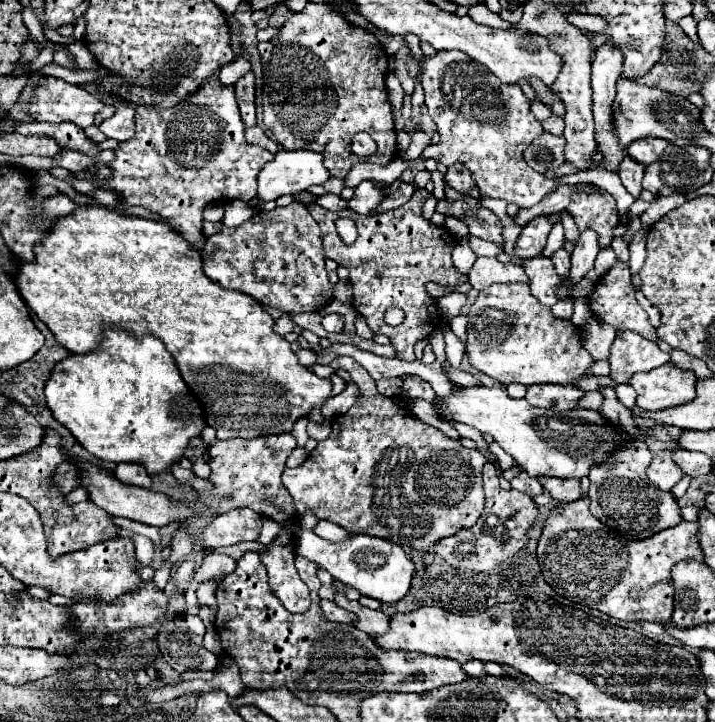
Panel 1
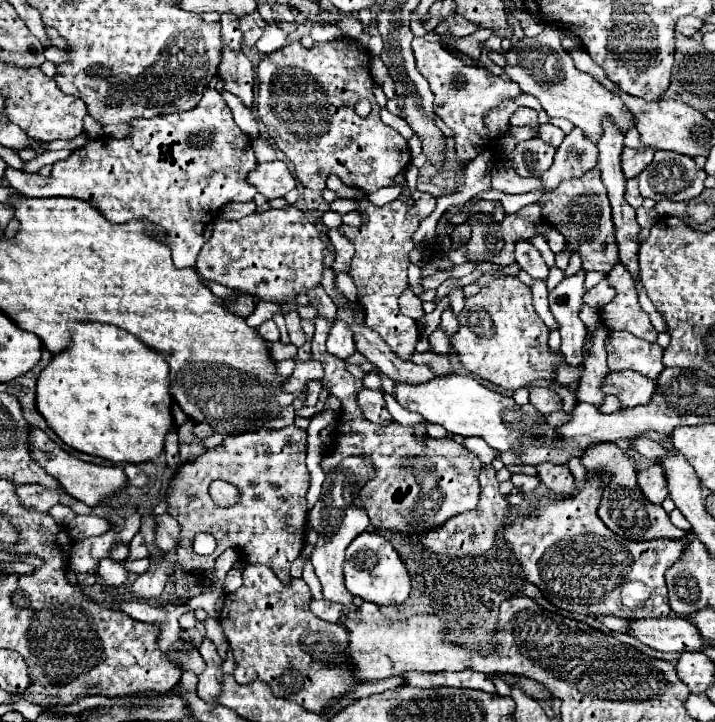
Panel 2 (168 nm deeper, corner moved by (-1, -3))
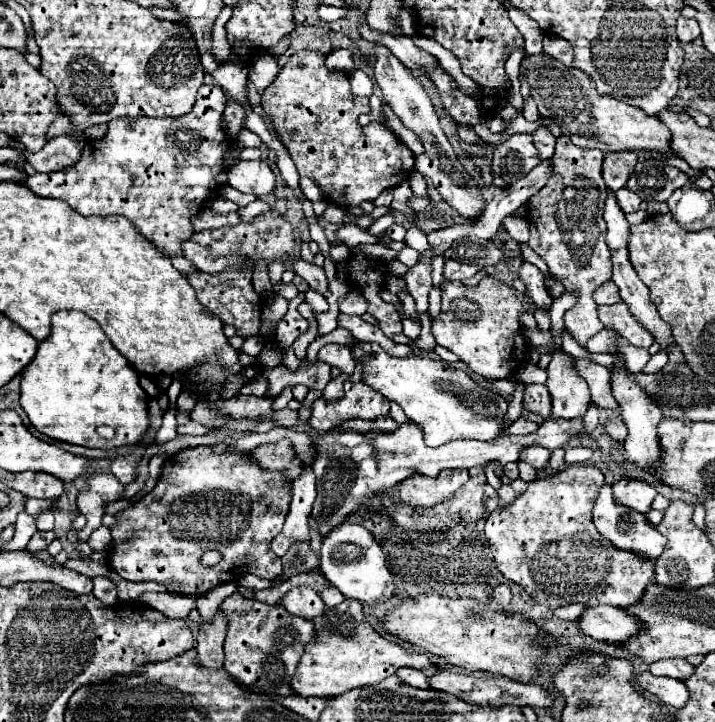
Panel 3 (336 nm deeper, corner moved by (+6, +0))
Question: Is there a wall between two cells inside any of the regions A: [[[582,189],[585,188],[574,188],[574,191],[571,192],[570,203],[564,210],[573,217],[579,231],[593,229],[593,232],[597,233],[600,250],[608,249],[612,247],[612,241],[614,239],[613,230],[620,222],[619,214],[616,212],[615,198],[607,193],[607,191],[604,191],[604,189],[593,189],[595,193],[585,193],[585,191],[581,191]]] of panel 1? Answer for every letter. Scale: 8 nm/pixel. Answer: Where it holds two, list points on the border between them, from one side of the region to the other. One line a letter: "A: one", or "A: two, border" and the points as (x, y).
A: one

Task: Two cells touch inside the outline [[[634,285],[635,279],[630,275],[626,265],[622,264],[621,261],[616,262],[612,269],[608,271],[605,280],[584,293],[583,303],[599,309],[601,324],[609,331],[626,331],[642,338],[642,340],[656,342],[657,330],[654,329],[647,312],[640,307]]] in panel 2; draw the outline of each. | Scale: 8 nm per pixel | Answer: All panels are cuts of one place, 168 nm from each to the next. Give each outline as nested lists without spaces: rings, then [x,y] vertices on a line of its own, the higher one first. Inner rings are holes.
[[[621,261],[616,262],[608,271],[606,279],[616,295],[611,302],[599,309],[602,326],[609,331],[626,331],[642,340],[656,342],[657,330],[647,312],[639,305],[635,279],[626,265]]]
[[[605,279],[584,293],[583,303],[586,303],[587,306],[592,306],[592,308],[601,309],[608,302],[611,302],[615,295],[616,291],[611,288],[608,279]]]

